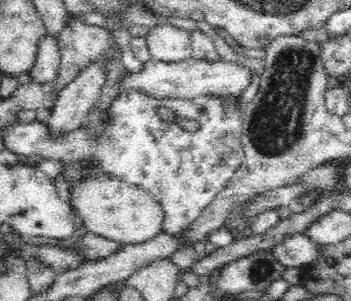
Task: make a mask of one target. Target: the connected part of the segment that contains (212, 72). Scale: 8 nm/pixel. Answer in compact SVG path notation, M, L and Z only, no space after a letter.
M193 57L181 62L147 61L141 73L131 73L125 88L136 86L146 89L151 96L170 99L192 99L200 96L239 97L253 84L253 70L249 66L221 59L206 61Z

